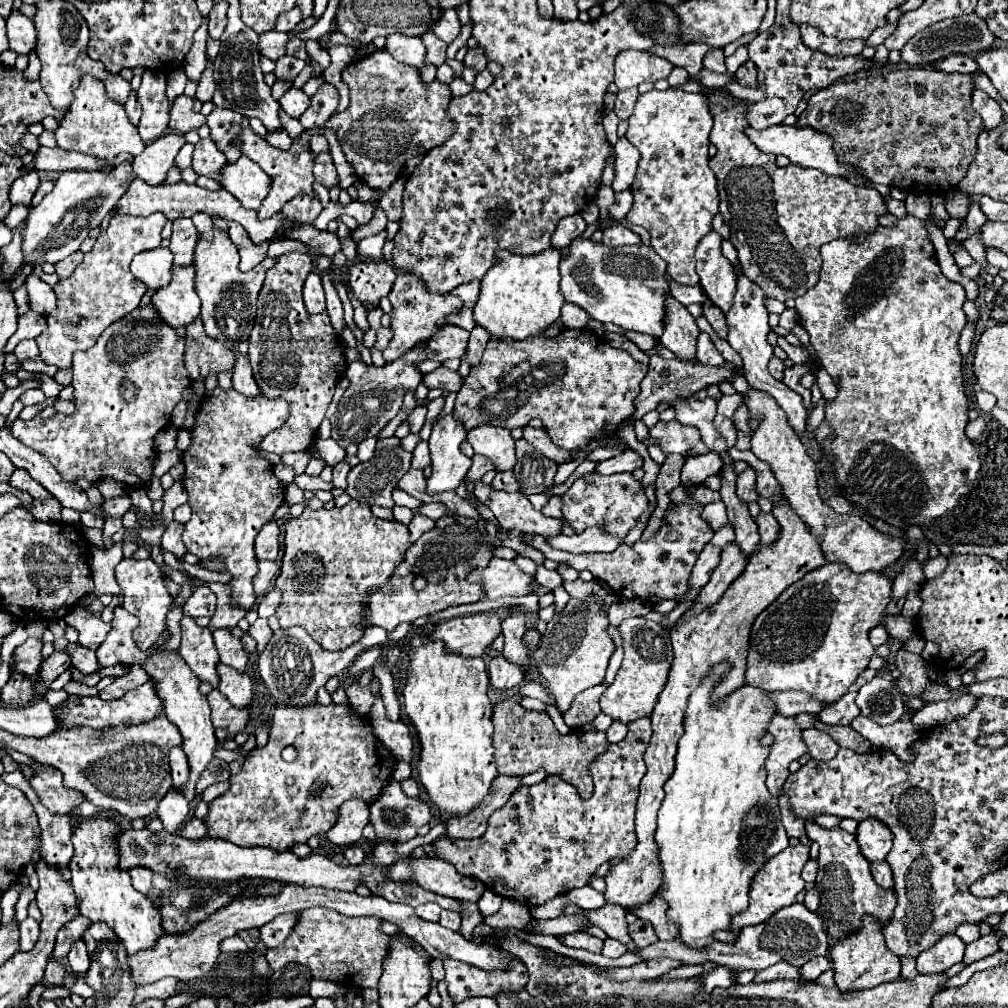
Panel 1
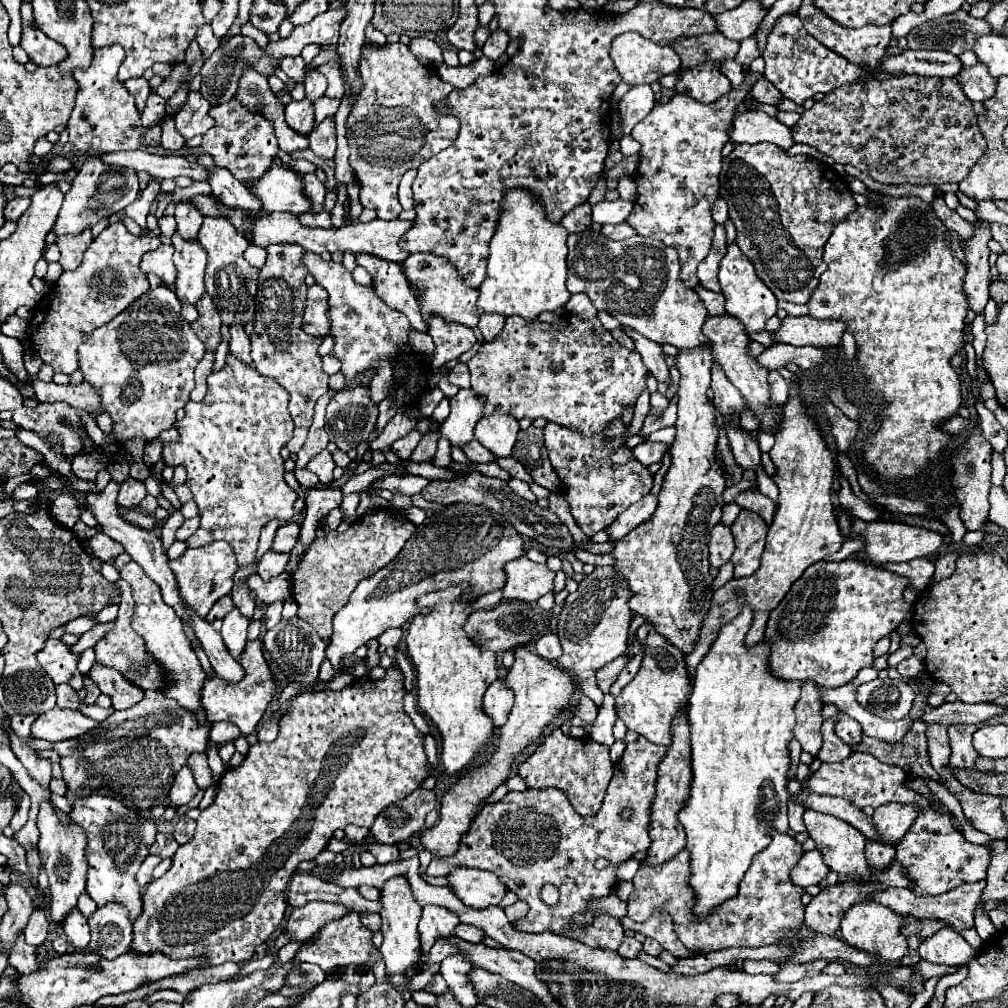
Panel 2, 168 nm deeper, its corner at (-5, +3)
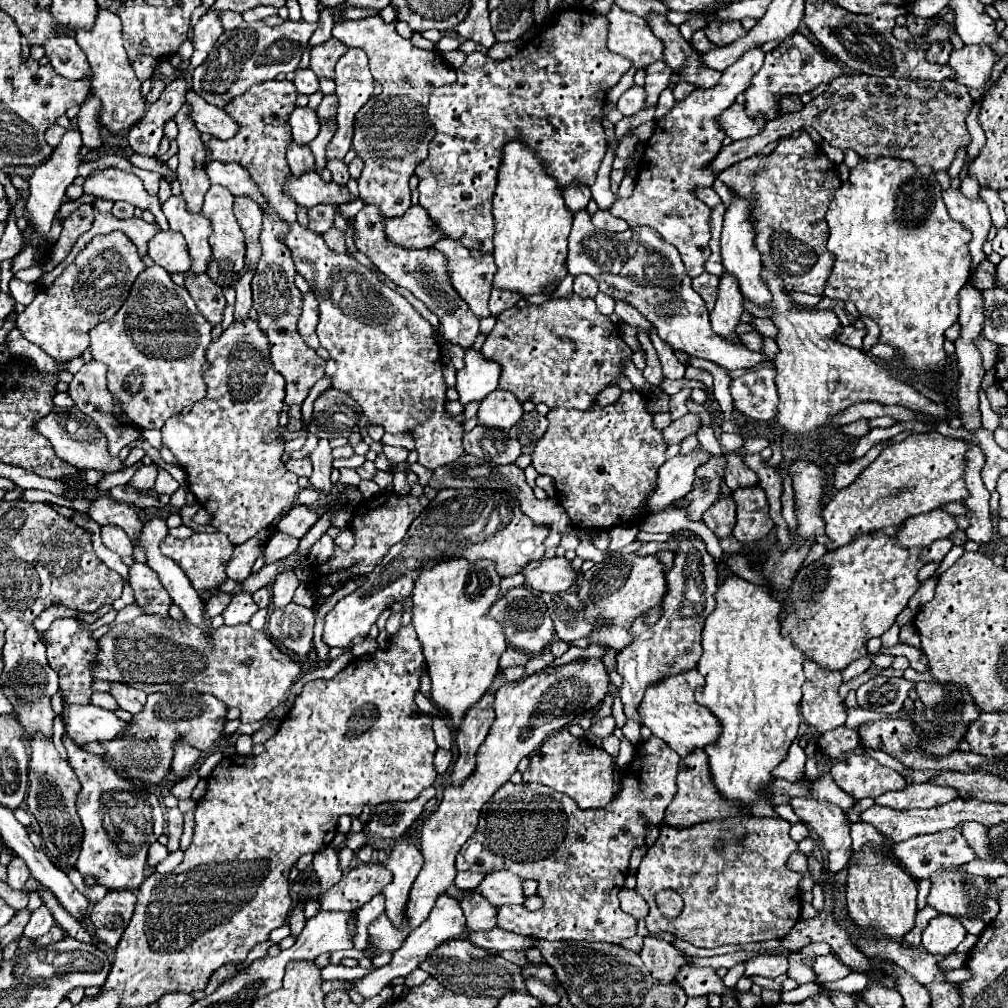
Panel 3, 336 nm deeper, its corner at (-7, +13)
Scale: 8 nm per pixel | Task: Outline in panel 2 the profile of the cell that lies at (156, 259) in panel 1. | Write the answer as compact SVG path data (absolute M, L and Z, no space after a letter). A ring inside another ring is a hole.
M160 245L158 249L142 255L140 269L144 273L156 273L170 287L176 281L176 267L172 263L172 253L174 253L172 245Z

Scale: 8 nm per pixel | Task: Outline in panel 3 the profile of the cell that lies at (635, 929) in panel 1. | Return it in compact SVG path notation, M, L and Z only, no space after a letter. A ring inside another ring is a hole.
M652 935L644 937L644 947L640 951L640 957L644 965L648 967L648 971L664 983L672 981L678 967L686 963L686 955L676 951L668 941L652 937Z

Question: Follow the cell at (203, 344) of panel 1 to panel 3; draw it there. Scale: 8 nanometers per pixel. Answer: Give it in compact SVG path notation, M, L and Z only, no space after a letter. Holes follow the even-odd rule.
M188 275L184 285L192 295L196 307L204 315L204 319L210 325L218 325L222 321L224 307L226 307L222 289L208 275Z

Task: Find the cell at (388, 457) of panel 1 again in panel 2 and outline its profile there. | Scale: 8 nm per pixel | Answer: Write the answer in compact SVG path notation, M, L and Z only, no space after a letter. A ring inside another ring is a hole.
M352 493L352 495L346 495L342 505L340 505L340 511L342 511L342 521L346 521L348 525L354 521L354 511L358 507L358 493Z

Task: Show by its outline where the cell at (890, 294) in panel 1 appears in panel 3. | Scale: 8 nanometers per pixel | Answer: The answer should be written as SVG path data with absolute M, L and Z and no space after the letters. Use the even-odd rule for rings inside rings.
M880 157L876 161L866 161L860 159L860 163L850 171L848 183L844 183L840 189L836 189L834 199L830 201L828 215L826 215L828 227L830 227L830 237L828 237L828 251L834 255L834 265L832 273L828 277L828 285L824 287L824 297L828 299L840 299L840 301L852 301L858 309L860 315L870 317L880 325L880 343L886 343L896 349L898 361L906 369L914 369L920 373L930 373L930 375L942 375L942 369L946 365L946 353L944 353L944 331L952 327L958 321L958 291L970 277L970 253L966 243L970 241L970 233L948 215L948 209L942 201L940 185L932 173L930 167L916 167L910 161L902 159L890 159L890 157Z

